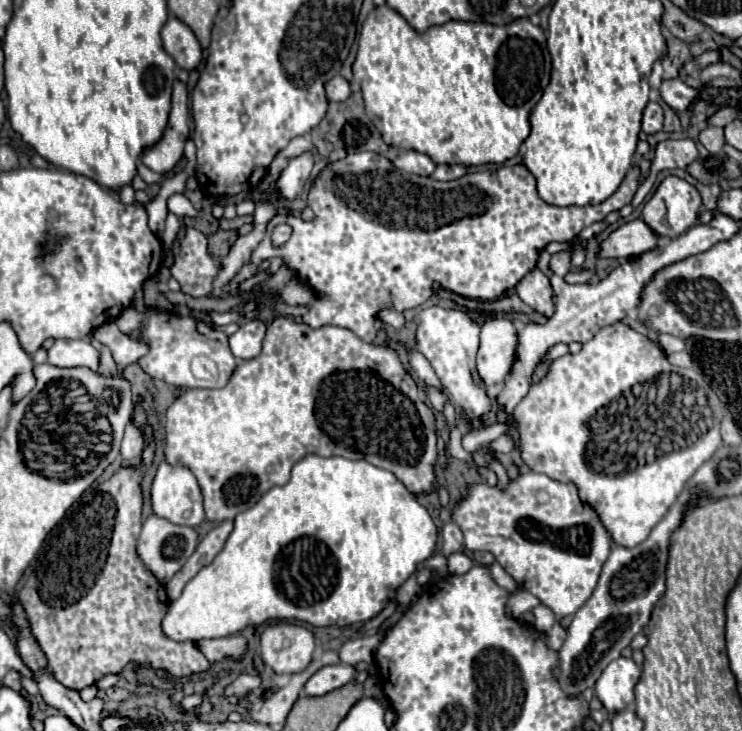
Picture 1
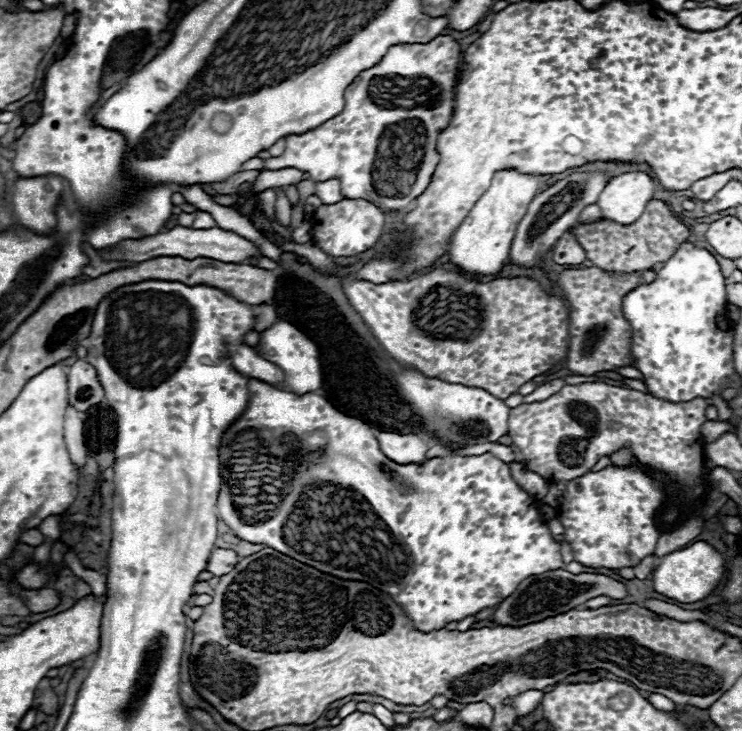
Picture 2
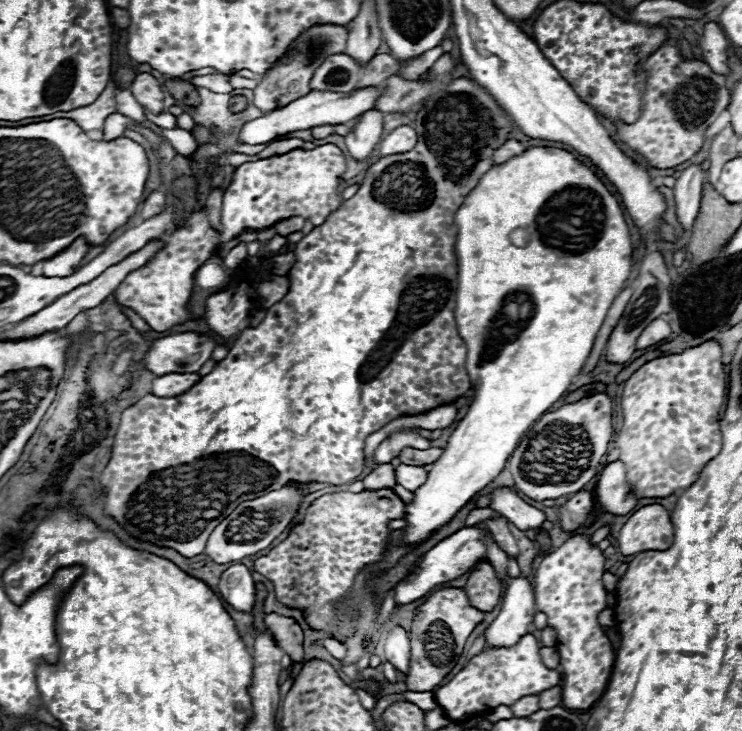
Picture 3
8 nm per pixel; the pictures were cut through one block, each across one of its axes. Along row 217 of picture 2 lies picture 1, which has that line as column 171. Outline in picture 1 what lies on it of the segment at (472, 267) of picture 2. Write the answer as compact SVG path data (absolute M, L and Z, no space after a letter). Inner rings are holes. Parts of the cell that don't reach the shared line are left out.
M162 462L150 490L152 510L176 526L198 526L204 520L202 494L194 474Z

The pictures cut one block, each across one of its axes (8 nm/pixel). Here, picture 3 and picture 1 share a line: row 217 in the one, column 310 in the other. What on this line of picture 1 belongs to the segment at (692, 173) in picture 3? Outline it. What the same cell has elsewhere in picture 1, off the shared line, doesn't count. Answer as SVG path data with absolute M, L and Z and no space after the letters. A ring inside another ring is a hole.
M344 664L324 666L306 682L304 694L306 696L324 696L336 688L342 688L350 680L354 680L354 666L344 666Z

